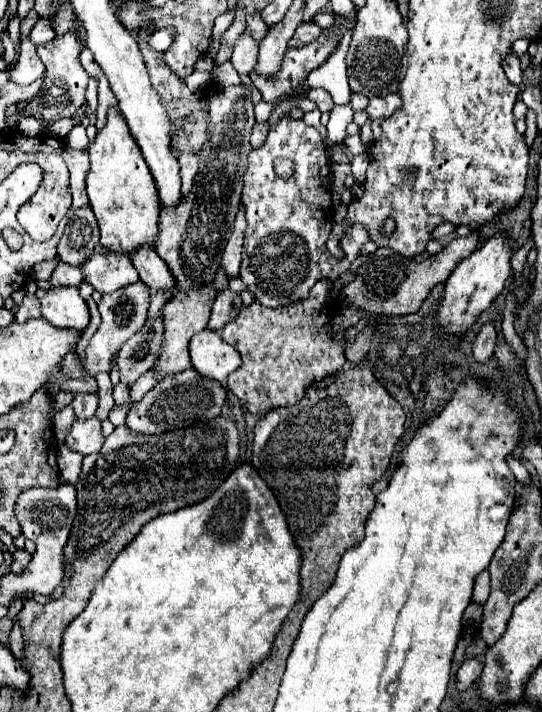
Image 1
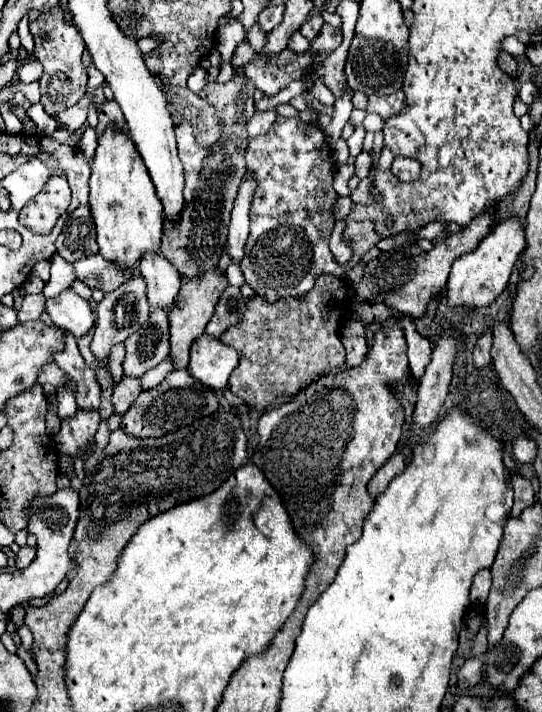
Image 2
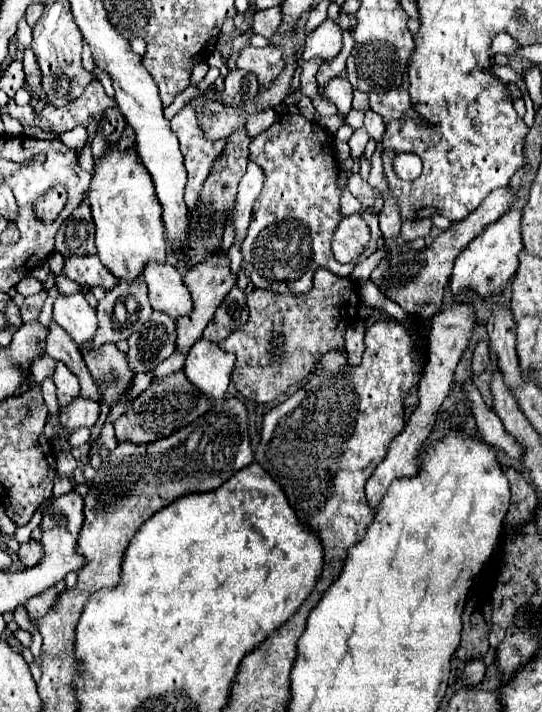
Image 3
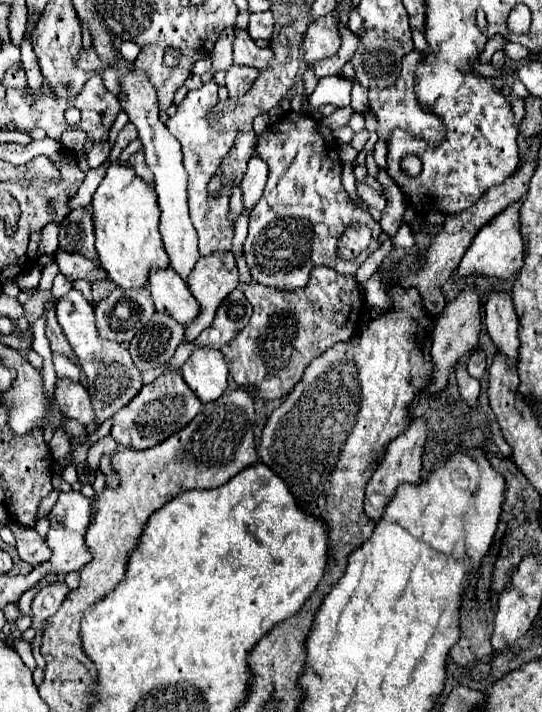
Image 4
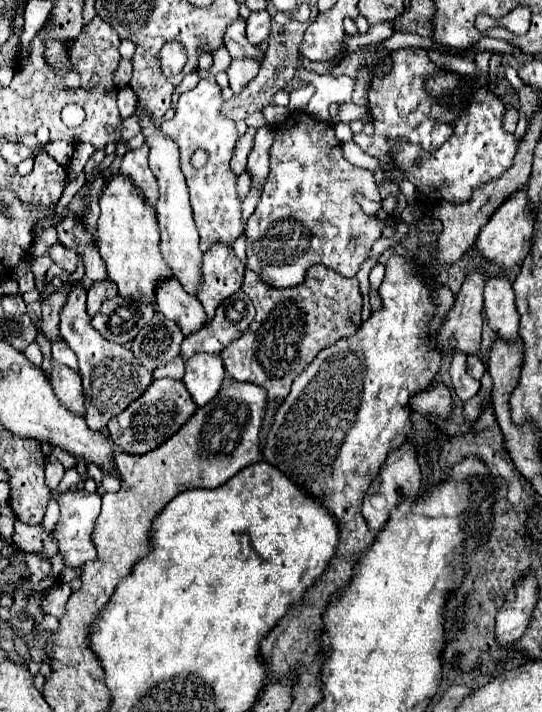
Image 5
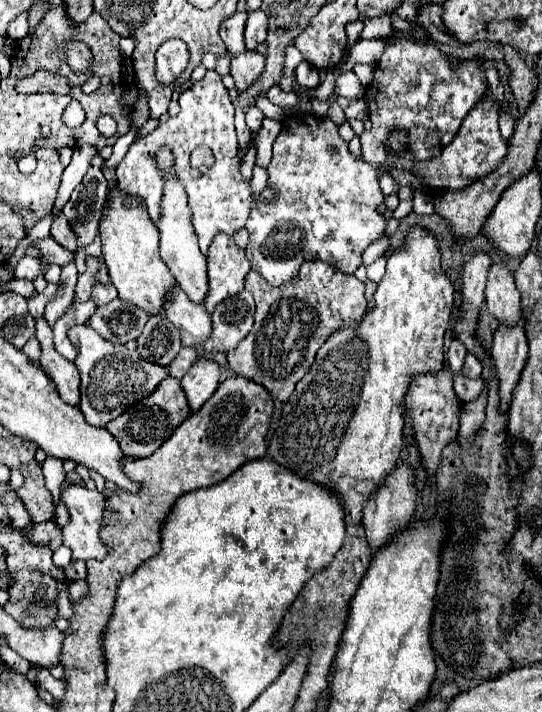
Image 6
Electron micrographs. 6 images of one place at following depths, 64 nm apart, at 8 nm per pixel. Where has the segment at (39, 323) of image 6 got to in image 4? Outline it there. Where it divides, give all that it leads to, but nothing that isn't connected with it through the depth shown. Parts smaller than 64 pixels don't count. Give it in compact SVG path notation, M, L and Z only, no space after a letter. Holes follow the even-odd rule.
M68 378L56 380L54 400L62 408L66 418L74 418L82 424L92 422L92 406L88 400L88 392L80 382L74 382Z

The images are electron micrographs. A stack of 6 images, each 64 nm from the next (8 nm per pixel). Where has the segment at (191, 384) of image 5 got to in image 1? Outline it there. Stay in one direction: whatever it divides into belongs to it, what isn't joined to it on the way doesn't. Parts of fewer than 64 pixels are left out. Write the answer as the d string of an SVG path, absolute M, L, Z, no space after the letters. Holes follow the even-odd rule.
M204 330L190 340L192 368L210 380L226 386L226 378L240 368L240 354L230 344L220 340L220 334Z

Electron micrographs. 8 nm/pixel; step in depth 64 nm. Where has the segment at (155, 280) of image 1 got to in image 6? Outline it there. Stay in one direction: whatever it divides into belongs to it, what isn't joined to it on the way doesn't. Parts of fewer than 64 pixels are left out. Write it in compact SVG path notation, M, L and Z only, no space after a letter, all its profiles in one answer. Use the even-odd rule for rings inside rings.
M180 288L168 296L168 310L164 314L178 328L182 346L186 348L200 348L212 334L212 322L206 308L192 304Z

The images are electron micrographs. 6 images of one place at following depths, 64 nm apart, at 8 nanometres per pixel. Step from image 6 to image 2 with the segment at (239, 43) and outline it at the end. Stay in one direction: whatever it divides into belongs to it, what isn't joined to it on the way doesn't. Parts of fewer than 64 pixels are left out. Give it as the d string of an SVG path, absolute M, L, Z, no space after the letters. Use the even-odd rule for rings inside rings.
M288 48L276 56L266 56L258 52L240 68L240 72L248 76L256 84L256 88L264 92L264 96L274 96L294 78L300 78L312 60L314 56L308 56L308 52L298 56Z

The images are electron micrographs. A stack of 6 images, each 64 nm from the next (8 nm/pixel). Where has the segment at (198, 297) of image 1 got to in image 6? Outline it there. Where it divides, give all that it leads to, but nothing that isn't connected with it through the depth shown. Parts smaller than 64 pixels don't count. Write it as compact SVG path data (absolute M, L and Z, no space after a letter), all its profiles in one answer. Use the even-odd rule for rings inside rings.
M218 234L208 250L208 280L210 290L206 296L206 310L244 290L244 276L250 272L250 260L246 252L238 248L230 234Z

